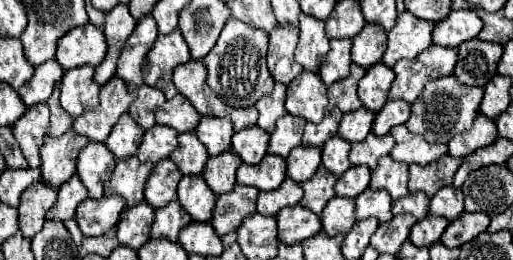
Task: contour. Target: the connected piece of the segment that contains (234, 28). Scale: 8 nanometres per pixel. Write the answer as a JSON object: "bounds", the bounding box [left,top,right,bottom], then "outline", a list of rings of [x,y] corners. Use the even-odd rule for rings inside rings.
{"bounds":[202,19,274,107],"outline":[[[230,19],[214,49],[202,59],[208,69],[210,89],[230,107],[252,107],[260,97],[272,93],[274,79],[266,67],[268,35],[256,27],[250,27],[238,19]]]}

